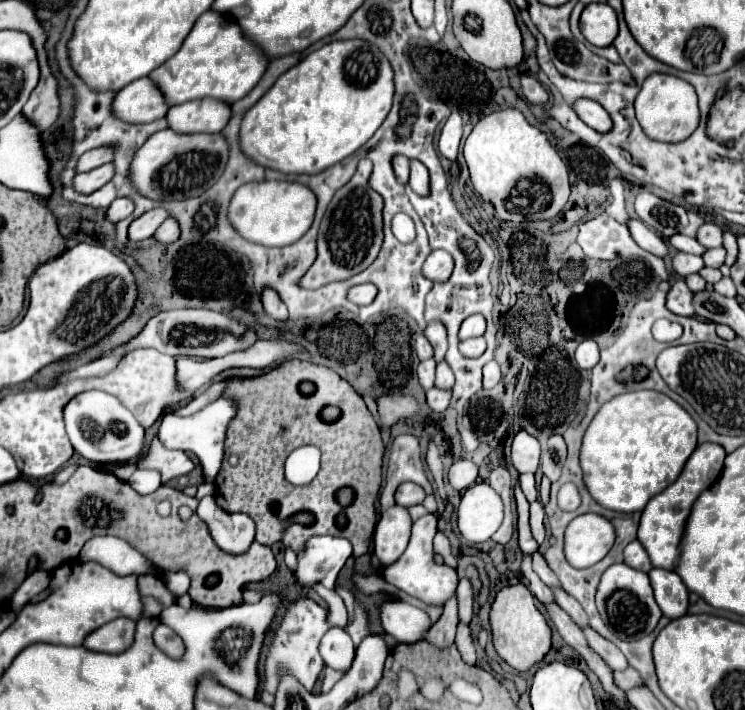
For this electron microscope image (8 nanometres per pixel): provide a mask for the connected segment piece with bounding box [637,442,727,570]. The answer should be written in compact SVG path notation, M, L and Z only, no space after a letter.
M703 442L695 448L695 452L691 454L691 458L687 460L683 472L679 474L679 478L667 486L663 492L659 492L657 496L653 496L643 514L641 514L641 522L639 522L639 532L637 532L637 538L639 542L643 544L643 548L647 550L651 562L655 568L667 568L667 570L673 570L675 568L675 562L679 558L679 540L681 540L681 534L683 534L683 526L685 526L685 520L691 512L691 506L693 502L697 500L697 496L709 488L721 474L723 470L723 460L725 460L725 450L723 446L715 444L715 442Z

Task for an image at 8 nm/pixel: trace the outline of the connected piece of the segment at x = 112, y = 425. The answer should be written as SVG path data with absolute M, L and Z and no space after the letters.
M81 392L73 396L63 408L67 436L73 448L95 464L107 462L129 462L141 456L145 444L145 428L133 418L133 414L107 392Z

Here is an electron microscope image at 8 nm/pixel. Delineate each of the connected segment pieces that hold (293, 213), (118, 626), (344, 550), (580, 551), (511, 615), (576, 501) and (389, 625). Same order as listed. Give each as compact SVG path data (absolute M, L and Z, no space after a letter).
M253 182L241 186L229 204L227 218L237 234L253 244L281 248L297 242L311 226L315 216L315 196L307 186L293 184L293 182Z
M115 618L101 628L93 630L85 636L83 646L93 652L119 654L127 650L135 640L135 622L131 618Z
M315 536L297 556L299 568L295 572L295 578L301 586L321 582L325 588L333 588L337 574L345 566L351 552L351 542L347 538Z
M583 514L565 530L565 558L573 568L589 568L611 550L615 542L613 524L599 514Z
M525 584L505 586L497 592L491 604L489 624L493 632L493 646L499 658L505 660L517 672L527 672L533 664L541 662L551 650L551 628L547 626L545 616L537 610L535 596L527 590Z
M563 484L557 494L557 506L561 510L575 510L579 504L581 504L581 498L575 484Z
M385 602L381 606L381 624L399 644L419 642L431 628L427 612L405 602Z

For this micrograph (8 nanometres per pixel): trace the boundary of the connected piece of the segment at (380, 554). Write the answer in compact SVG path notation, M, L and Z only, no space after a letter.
M399 504L381 512L373 536L373 554L379 558L381 566L395 562L405 552L411 536L411 524L407 508Z

